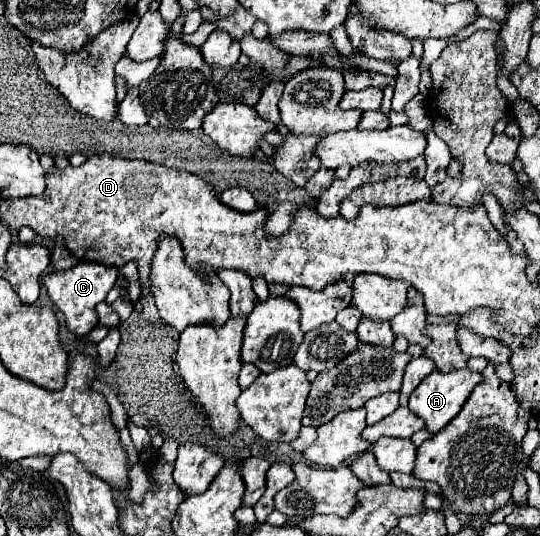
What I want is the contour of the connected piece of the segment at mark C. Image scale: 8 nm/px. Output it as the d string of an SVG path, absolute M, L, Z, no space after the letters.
M80 261L76 267L46 273L44 275L44 287L46 287L48 297L54 303L54 307L62 313L66 329L70 333L82 337L92 327L96 327L96 323L98 323L96 305L106 299L108 291L116 283L116 277L118 277L118 271L114 267L106 267L106 265L100 265L100 263L92 263L92 261Z

